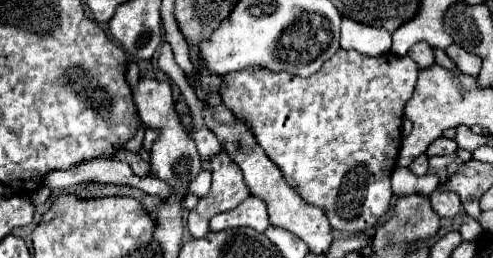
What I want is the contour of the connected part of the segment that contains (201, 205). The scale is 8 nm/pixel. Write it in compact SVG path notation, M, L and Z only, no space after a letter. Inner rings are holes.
M225 149L215 153L209 159L209 165L213 173L211 189L205 197L199 199L197 207L189 211L189 217L187 217L187 229L193 237L205 237L209 233L207 223L213 215L231 211L249 197L249 191L243 181L243 173Z

